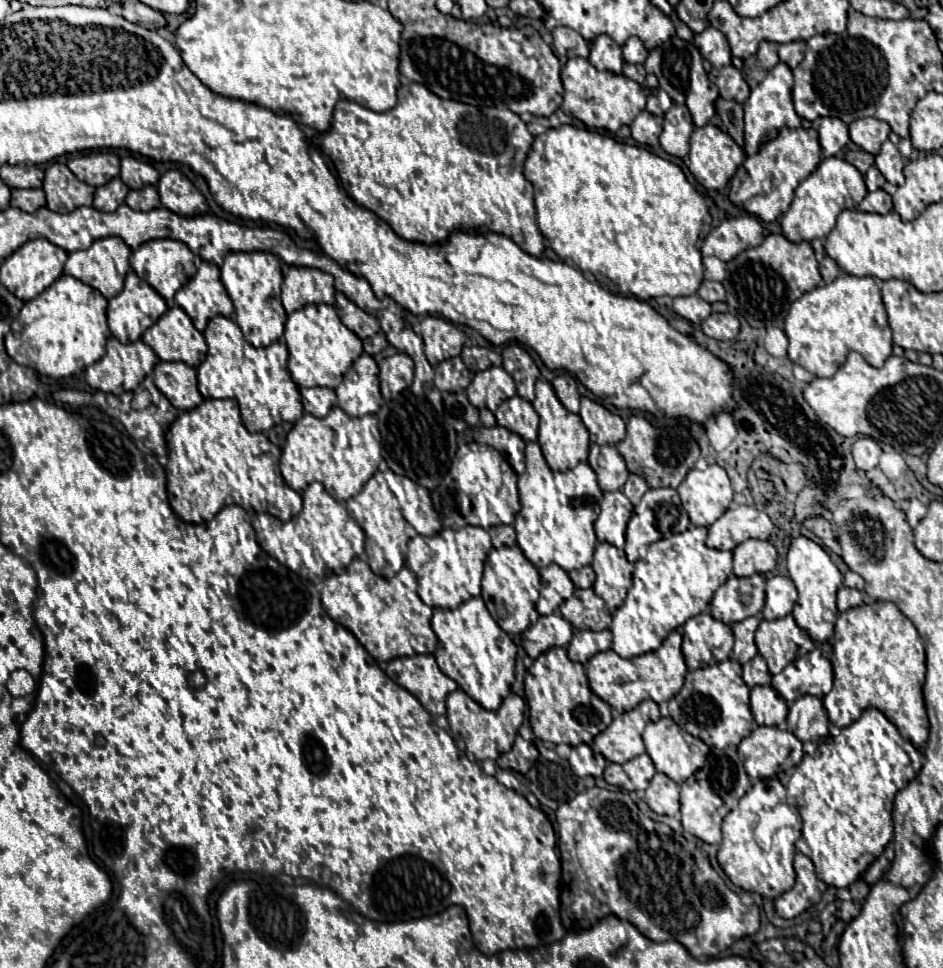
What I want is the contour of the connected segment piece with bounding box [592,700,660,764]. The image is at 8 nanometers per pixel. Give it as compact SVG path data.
M644 700L636 708L618 714L612 724L600 736L594 738L592 749L602 754L608 762L624 764L644 752L642 732L646 722L660 718L658 704L654 700Z

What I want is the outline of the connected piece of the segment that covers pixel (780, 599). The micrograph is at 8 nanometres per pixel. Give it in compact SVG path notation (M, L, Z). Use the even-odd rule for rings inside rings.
M770 576L766 580L766 606L762 610L762 616L766 620L784 618L792 612L792 606L798 598L796 586L788 576Z

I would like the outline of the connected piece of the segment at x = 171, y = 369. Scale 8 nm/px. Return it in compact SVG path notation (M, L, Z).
M158 362L154 384L180 412L192 410L204 400L196 384L196 368L184 362Z

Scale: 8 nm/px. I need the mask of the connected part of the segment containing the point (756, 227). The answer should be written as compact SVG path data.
M742 214L738 218L724 220L718 228L714 228L704 244L704 256L716 256L724 262L736 258L742 250L760 246L764 240L764 228L752 214Z

